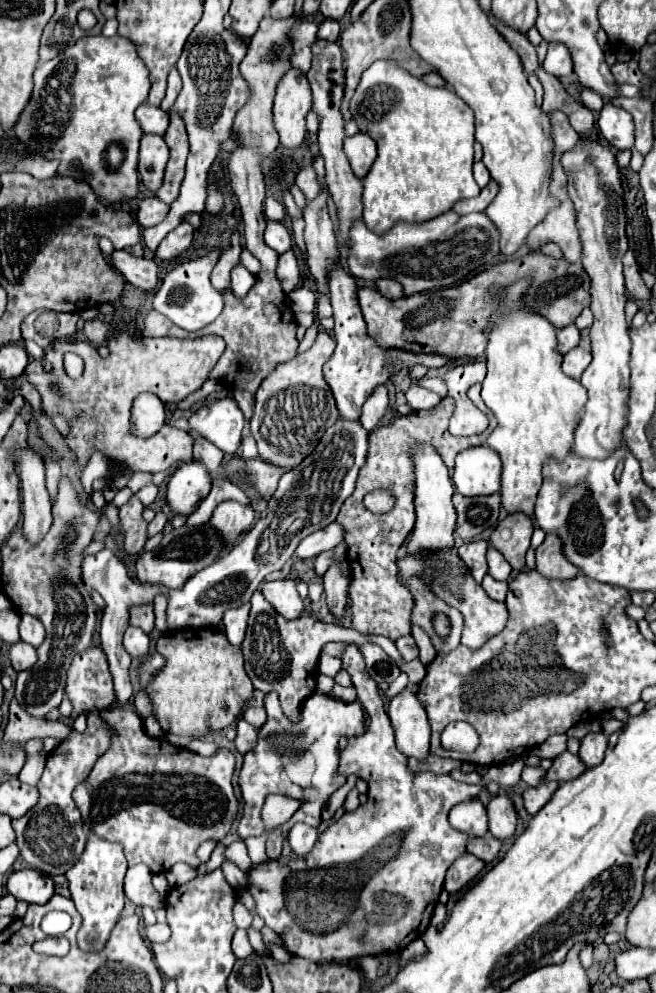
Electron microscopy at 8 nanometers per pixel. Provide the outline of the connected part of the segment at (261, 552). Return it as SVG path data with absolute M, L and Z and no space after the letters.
M335 422L323 434L315 452L281 476L275 494L267 502L267 516L255 522L243 542L235 544L231 554L191 576L181 590L169 590L167 628L217 626L229 608L239 608L251 600L267 574L283 568L305 536L331 524L343 500L355 490L355 478L367 454L367 436L369 432L359 422Z

